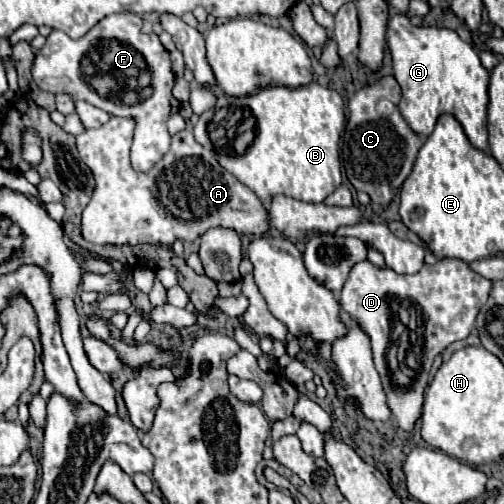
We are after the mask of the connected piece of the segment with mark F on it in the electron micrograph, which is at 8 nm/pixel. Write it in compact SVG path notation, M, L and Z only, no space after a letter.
M114 13L96 23L84 37L70 39L64 31L54 29L44 47L36 53L32 63L32 79L40 89L50 93L68 93L74 101L88 101L102 111L118 117L132 117L136 121L134 143L132 143L132 167L138 171L148 171L154 163L158 163L164 153L170 149L170 135L166 129L166 121L170 113L180 109L178 99L172 95L174 73L170 69L170 55L160 43L158 35L142 33L142 19L136 13Z

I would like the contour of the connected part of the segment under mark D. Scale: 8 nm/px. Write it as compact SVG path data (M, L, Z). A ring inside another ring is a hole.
M440 259L434 265L424 265L414 275L400 275L390 269L378 269L370 261L362 261L352 267L350 277L340 293L340 305L342 305L342 311L348 313L354 321L358 321L362 331L370 337L374 365L380 375L382 389L386 393L392 419L400 429L408 433L414 429L416 421L420 419L424 391L428 387L428 377L430 377L430 367L434 357L440 351L444 351L450 343L466 339L470 335L474 327L474 319L490 295L490 287L492 283L488 279L474 273L468 267L468 263L460 259ZM394 319L396 319L396 341L390 341L394 331Z

